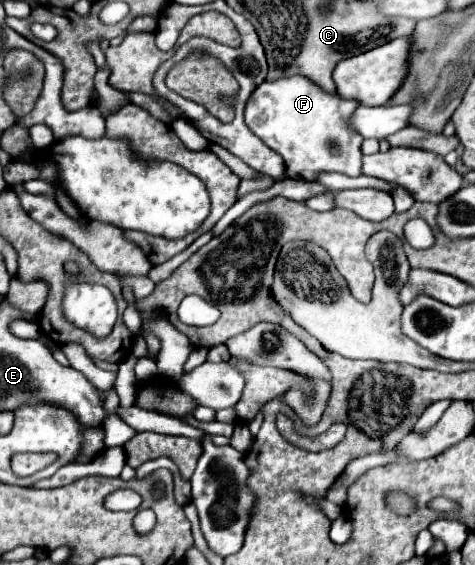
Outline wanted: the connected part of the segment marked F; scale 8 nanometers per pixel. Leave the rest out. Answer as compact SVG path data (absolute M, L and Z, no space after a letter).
M293 75L263 81L245 105L245 123L263 143L267 143L267 147L285 159L287 179L299 179L299 175L301 179L311 179L305 177L305 159L309 159L309 171L335 171L359 177L363 137L349 125L349 117L359 105L359 101L343 99L337 93L319 89L319 85L307 77Z

